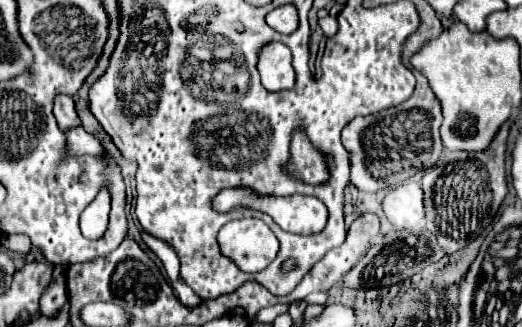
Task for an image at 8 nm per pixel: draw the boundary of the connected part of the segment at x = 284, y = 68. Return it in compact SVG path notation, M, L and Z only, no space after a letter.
M268 43L258 53L260 81L268 91L282 91L294 85L290 51L282 43Z

